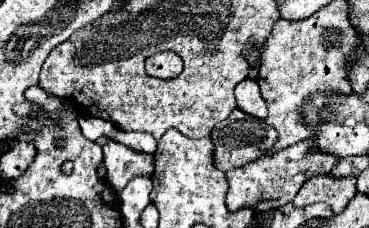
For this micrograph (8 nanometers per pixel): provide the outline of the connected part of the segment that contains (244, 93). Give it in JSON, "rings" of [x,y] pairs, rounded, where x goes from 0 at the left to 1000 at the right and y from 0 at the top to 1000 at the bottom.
{"rings":[[[661,346],[640,373],[640,443],[645,478],[656,478],[672,504],[688,504],[699,522],[721,522],[726,469],[715,461],[715,425],[705,408],[705,382],[694,373],[688,346]]]}

